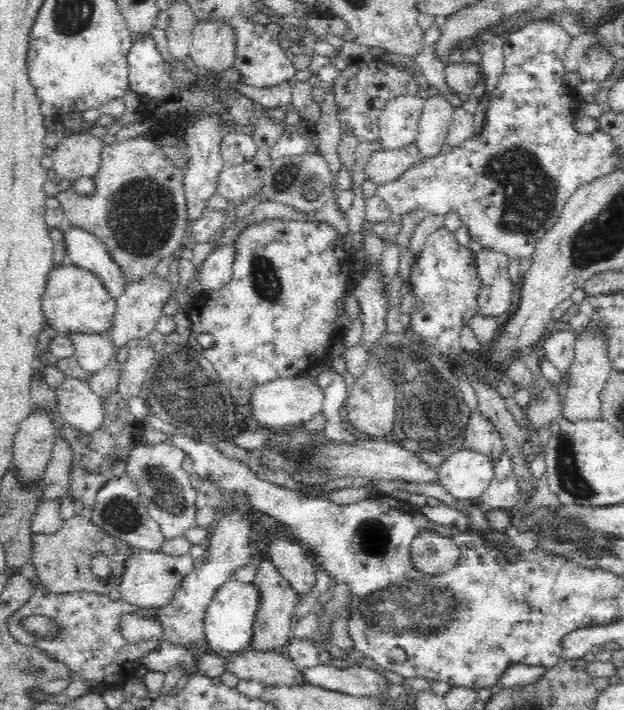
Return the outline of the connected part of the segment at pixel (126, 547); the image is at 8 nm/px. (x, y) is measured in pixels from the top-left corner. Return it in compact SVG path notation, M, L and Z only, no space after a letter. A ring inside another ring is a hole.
M73 515L54 534L36 534L32 536L32 560L36 572L36 579L44 588L56 594L70 592L94 592L108 595L112 590L119 590L128 568L128 562L138 556L140 551L124 539L110 535L102 530L93 520L82 515ZM108 556L110 561L110 574L102 578L92 569L92 558Z

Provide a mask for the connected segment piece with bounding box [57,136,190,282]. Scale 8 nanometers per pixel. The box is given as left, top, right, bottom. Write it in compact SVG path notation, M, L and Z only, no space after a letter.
M141 136L129 139L118 139L111 145L104 145L101 152L101 167L94 177L92 194L78 195L71 189L70 180L59 180L60 193L57 198L74 228L85 229L97 236L115 260L128 275L128 281L139 281L155 270L160 260L171 259L187 242L190 236L190 225L186 211L184 193L184 172L168 160L164 152L154 141Z

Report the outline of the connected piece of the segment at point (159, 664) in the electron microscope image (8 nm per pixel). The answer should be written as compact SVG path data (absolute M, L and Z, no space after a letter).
M171 641L163 642L160 648L140 657L140 664L150 672L166 673L176 664L192 664L193 651L186 647L172 644Z

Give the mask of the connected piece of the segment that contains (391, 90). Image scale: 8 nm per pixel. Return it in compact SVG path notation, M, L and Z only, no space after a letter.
M364 48L356 58L348 59L344 70L335 80L335 105L342 126L350 126L359 140L372 141L379 138L380 114L384 112L389 100L398 96L418 94L420 87L412 71L384 60L372 50Z

